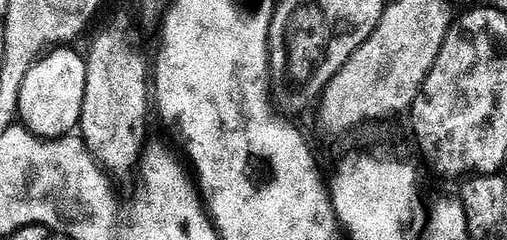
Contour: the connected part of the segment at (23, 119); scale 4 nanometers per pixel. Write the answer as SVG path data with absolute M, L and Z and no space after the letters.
M52 49L35 63L22 81L19 122L37 139L57 141L80 126L83 98L86 97L87 65L85 56L72 49Z

